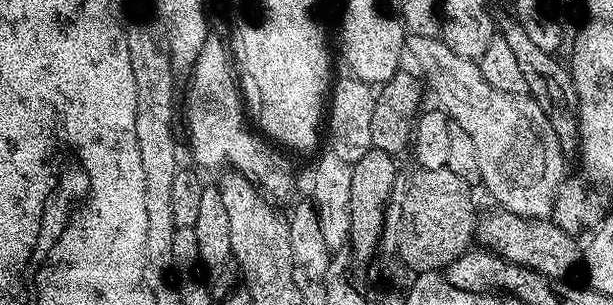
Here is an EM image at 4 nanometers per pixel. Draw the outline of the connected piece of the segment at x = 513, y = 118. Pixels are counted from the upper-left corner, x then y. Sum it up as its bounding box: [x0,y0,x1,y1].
[406,36,566,221]

